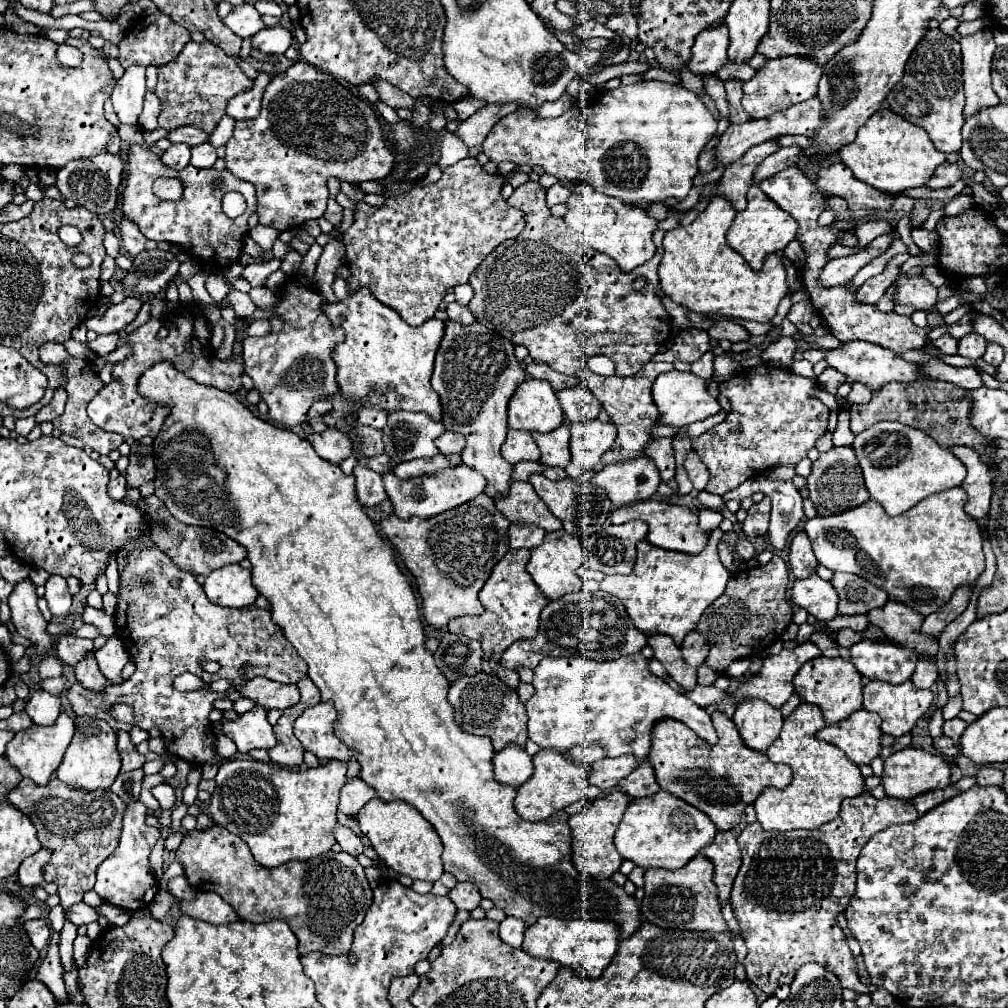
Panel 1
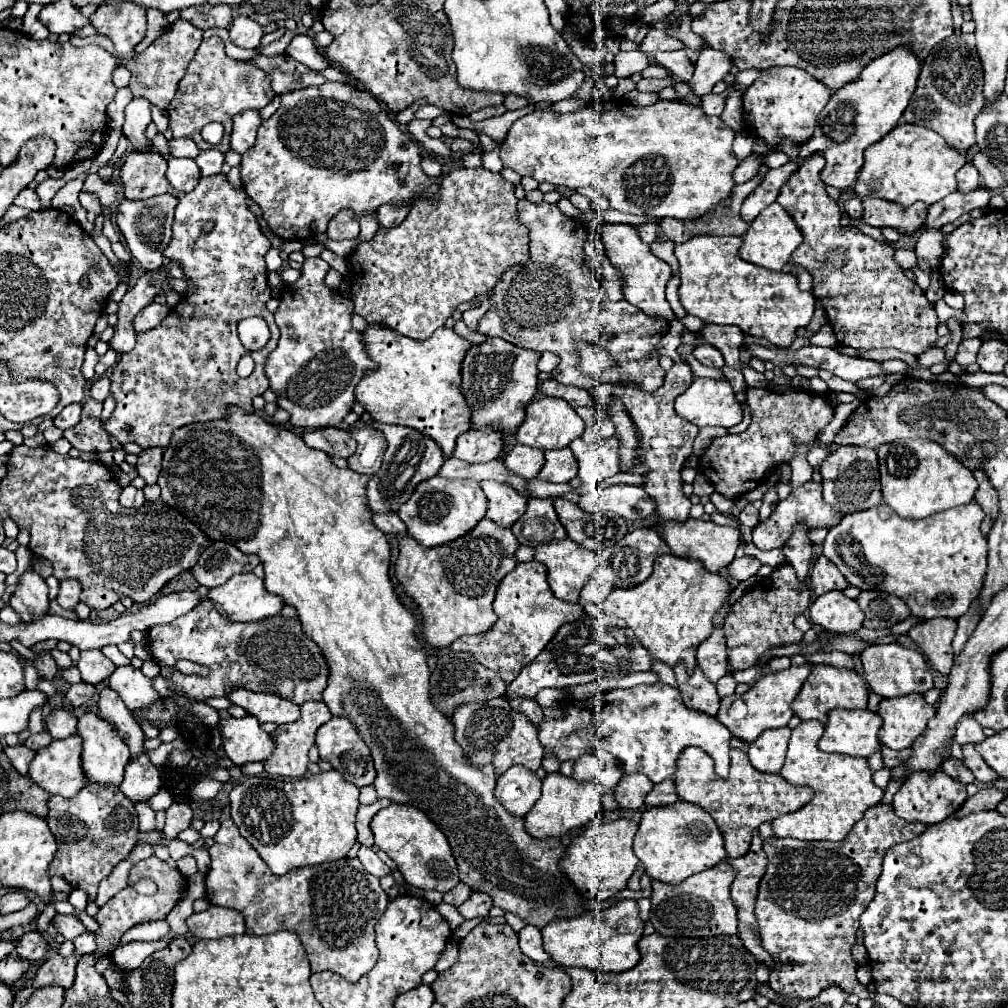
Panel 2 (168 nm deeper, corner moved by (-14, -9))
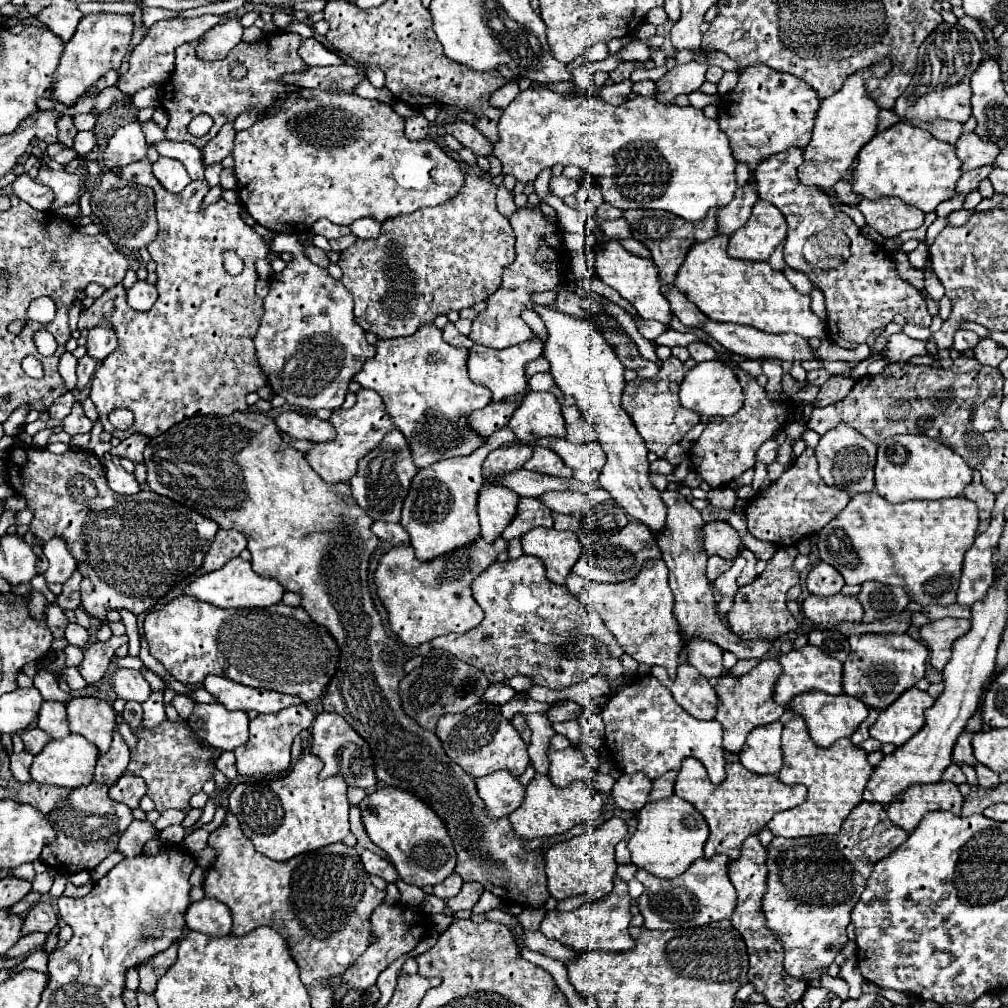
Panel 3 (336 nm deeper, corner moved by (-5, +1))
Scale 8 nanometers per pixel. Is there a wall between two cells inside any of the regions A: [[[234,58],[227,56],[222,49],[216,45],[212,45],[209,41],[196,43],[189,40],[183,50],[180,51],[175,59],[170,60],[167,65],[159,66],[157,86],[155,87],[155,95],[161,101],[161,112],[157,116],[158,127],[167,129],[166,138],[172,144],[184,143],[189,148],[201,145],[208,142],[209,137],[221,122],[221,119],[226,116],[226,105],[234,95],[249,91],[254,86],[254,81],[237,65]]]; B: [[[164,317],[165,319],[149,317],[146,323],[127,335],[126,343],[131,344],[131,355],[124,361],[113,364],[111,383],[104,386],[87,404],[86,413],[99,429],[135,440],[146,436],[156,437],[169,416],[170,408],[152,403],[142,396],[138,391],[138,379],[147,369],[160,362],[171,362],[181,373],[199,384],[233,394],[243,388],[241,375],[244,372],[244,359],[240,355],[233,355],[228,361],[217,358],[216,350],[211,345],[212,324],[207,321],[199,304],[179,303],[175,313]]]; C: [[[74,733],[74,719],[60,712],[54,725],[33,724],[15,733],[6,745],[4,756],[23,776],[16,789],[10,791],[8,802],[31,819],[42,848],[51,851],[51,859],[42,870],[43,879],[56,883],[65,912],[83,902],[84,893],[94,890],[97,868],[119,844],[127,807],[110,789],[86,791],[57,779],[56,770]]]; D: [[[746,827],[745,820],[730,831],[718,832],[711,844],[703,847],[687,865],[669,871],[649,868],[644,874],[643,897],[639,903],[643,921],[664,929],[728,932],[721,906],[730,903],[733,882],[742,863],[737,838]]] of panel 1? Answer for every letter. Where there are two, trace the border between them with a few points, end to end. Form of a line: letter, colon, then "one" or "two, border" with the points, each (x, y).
A: two, border (169, 131), (178, 126), (188, 124), (200, 128), (209, 136)
B: one
C: two, border (54, 774), (45, 784), (41, 785), (28, 777), (23, 778)
D: two, border (700, 853), (703, 853), (713, 865), (712, 880), (721, 905)

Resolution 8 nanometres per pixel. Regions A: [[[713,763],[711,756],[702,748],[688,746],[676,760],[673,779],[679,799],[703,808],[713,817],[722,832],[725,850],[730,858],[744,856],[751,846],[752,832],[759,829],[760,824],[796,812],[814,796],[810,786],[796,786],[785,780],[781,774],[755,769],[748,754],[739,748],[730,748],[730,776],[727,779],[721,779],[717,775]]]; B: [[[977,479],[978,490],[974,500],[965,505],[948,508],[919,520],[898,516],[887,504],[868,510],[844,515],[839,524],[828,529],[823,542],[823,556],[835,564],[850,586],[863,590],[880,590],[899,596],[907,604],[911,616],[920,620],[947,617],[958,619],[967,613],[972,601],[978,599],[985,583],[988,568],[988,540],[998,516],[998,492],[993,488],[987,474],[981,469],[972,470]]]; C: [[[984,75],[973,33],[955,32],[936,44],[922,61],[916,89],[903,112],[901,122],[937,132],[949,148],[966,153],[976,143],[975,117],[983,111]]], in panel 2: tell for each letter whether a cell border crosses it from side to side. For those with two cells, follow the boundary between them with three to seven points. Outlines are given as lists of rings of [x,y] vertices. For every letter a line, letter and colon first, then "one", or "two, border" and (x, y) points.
A: one
B: two, border (974, 499), (984, 512), (979, 528), (986, 537)
C: one

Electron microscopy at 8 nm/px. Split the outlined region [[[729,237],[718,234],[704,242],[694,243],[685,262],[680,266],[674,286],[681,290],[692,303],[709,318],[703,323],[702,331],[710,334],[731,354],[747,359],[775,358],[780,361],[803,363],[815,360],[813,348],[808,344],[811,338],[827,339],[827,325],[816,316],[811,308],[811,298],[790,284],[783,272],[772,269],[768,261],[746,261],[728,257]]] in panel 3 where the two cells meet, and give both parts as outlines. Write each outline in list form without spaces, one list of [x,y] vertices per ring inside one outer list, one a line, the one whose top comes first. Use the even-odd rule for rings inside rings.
[[[718,233],[704,242],[694,243],[685,258],[685,262],[680,266],[673,285],[691,299],[692,303],[707,318],[715,322],[749,326],[768,334],[793,333],[805,338],[805,340],[818,338],[818,340],[824,341],[828,338],[827,325],[810,310],[811,298],[809,294],[801,293],[799,289],[794,288],[784,273],[772,269],[768,261],[746,261],[729,258],[728,243],[729,237]]]
[[[707,320],[700,328],[706,334],[710,334],[711,338],[719,342],[731,354],[738,356],[745,356],[747,359],[758,358],[775,358],[780,361],[787,360],[788,362],[803,363],[806,360],[815,360],[813,348],[808,344],[808,340],[799,337],[793,333],[784,334],[768,334],[762,333],[762,330],[756,330],[749,326],[735,325],[732,323],[715,322],[714,320]]]

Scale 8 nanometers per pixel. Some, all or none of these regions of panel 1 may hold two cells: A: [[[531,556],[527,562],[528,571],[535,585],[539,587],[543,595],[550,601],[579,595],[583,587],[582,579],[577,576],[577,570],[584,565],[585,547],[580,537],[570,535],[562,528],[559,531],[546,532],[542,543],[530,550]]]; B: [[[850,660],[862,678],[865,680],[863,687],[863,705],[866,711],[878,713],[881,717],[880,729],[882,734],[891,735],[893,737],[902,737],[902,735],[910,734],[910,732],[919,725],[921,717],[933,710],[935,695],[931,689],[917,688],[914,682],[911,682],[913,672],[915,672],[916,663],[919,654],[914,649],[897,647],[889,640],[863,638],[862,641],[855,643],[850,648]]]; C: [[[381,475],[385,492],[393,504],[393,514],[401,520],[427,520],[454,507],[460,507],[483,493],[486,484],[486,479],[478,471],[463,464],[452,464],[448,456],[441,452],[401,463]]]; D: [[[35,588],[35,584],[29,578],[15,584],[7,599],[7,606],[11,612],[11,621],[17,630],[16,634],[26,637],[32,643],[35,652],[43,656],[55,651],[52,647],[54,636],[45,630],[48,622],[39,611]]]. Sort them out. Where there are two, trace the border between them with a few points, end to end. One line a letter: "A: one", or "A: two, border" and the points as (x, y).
A: one
B: two, border (909, 680), (907, 679), (898, 684), (890, 684), (875, 679), (865, 681)
C: two, border (455, 465), (409, 478), (398, 477), (390, 470)
D: one

